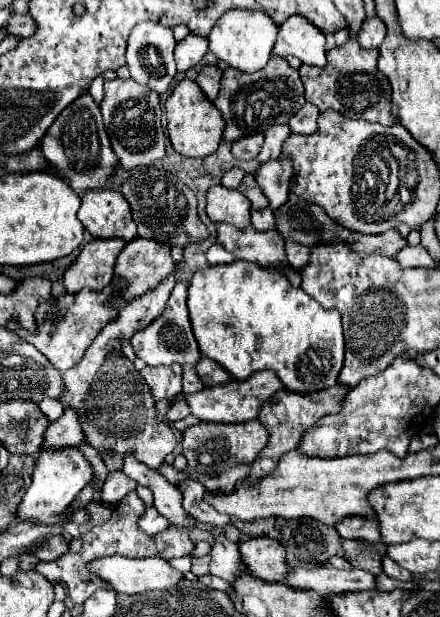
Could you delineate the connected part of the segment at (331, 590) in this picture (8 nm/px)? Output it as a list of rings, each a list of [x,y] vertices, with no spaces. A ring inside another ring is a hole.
[[[319,566],[317,570],[299,568],[289,572],[287,584],[301,590],[311,588],[319,596],[327,596],[341,592],[357,592],[357,590],[375,590],[377,576],[359,568],[337,570],[333,566]]]

